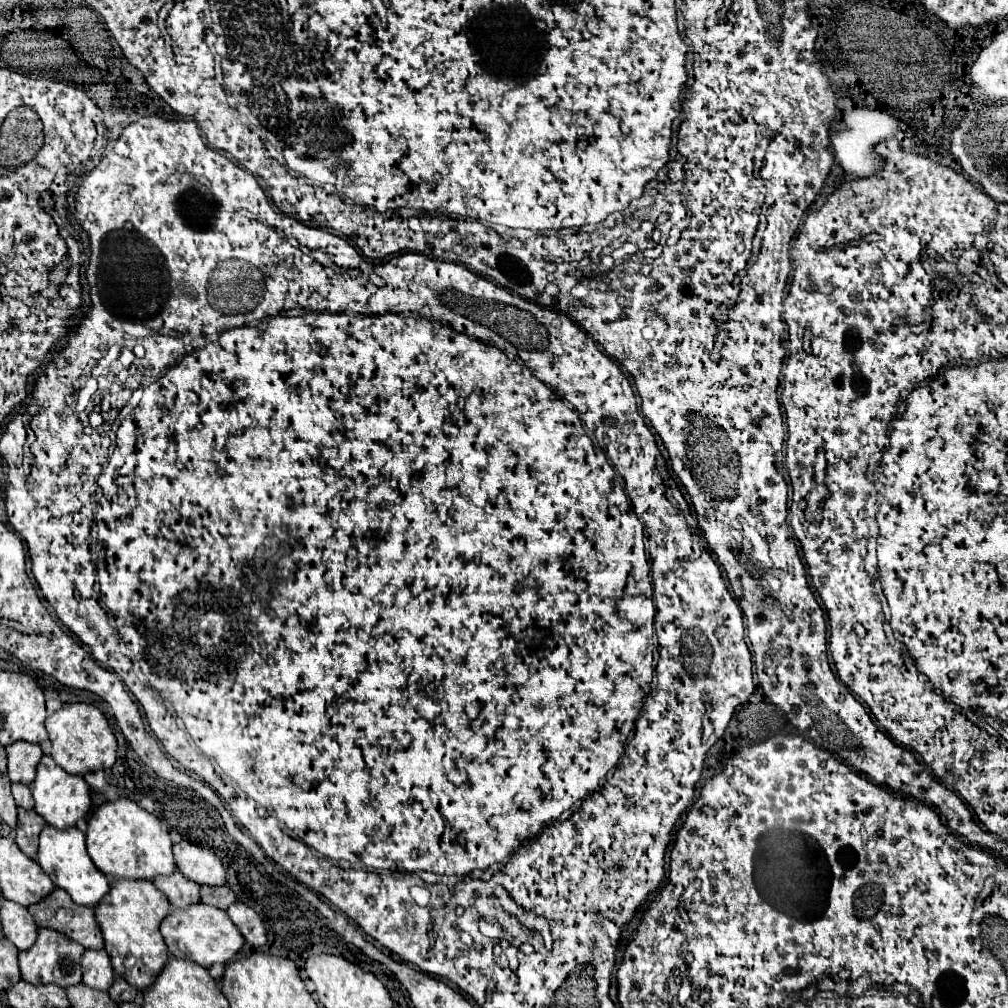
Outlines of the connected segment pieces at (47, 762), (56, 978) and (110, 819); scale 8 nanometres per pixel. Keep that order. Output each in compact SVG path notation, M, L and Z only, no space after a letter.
M45 753L41 757L41 763L37 765L37 775L35 781L31 783L31 791L35 797L35 811L53 827L65 829L77 823L77 819L85 817L89 807L91 807L91 797L89 797L89 785L83 781L81 775L69 775L67 771L61 771L57 763L53 763L53 757Z
M39 929L33 947L29 947L27 951L21 951L19 953L21 977L23 977L23 981L33 983L33 985L41 985L41 983L55 983L59 987L77 985L77 983L81 983L79 957L83 955L83 951L85 951L83 945L79 945L73 939L61 935L59 931Z
M119 797L117 801L105 801L99 805L87 821L85 841L89 857L105 875L151 881L155 875L171 875L175 871L169 833L161 829L161 823L153 813L141 809L133 799Z

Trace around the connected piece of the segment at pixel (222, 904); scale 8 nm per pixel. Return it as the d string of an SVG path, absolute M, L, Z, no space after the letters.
M223 885L223 887L201 887L201 901L219 909L229 907L235 901L235 893Z

